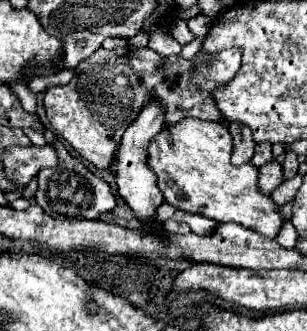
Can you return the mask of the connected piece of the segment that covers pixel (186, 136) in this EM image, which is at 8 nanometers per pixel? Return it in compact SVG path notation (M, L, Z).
M185 118L171 128L163 128L155 136L155 140L149 146L149 166L159 176L159 190L163 192L165 200L169 204L173 204L175 208L213 218L217 222L235 222L235 224L247 226L255 232L261 232L261 236L277 238L277 234L285 222L285 218L279 212L279 206L273 204L269 194L263 194L259 190L259 186L257 186L259 170L253 164L233 166L231 154L233 154L233 142L231 142L231 136L229 136L225 124L213 124L213 122L197 120L197 118Z

